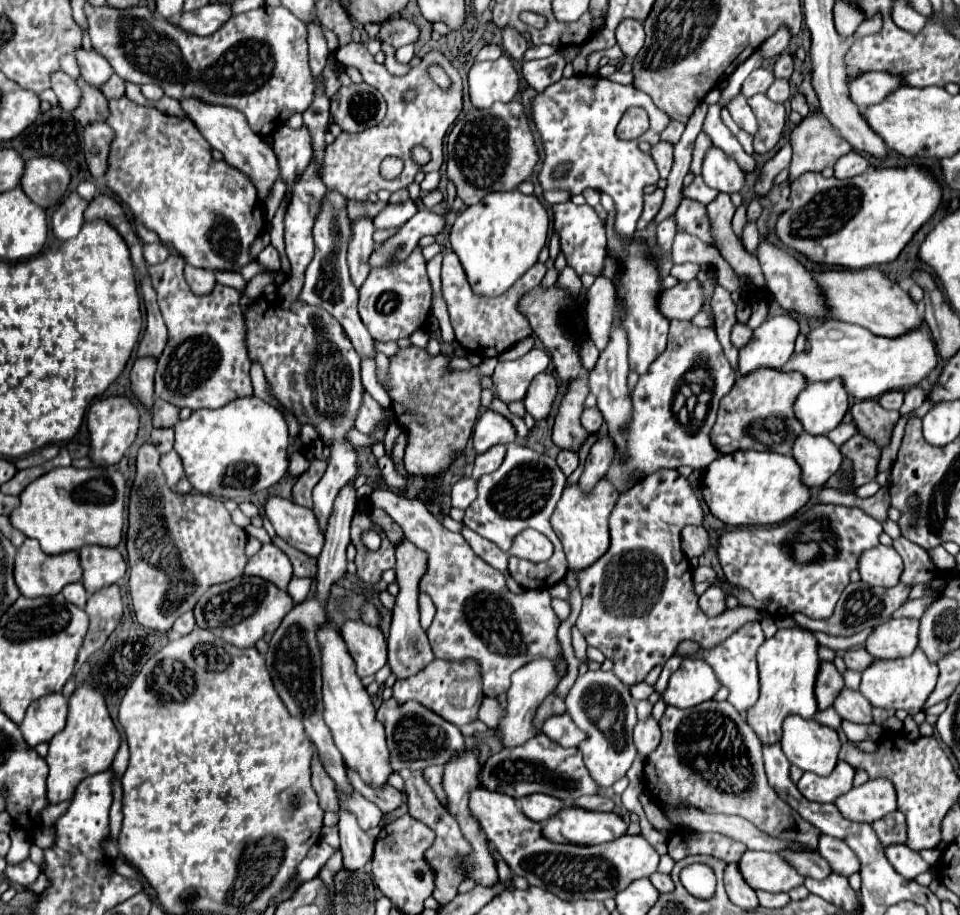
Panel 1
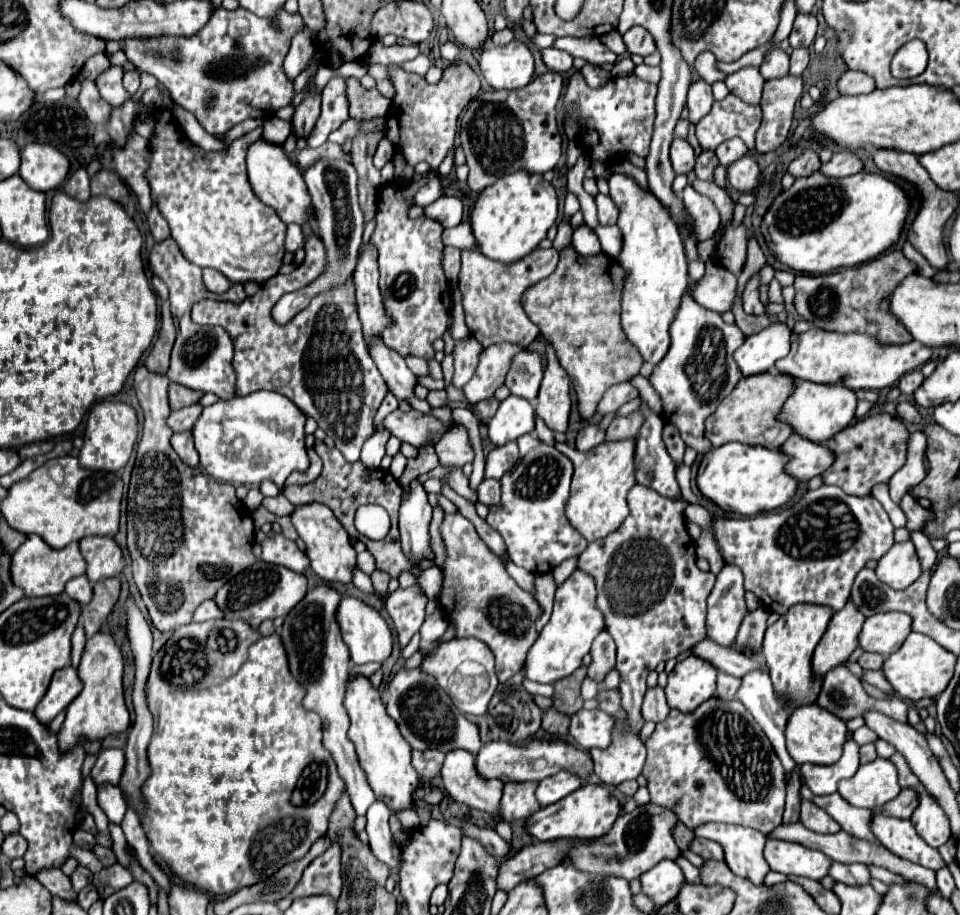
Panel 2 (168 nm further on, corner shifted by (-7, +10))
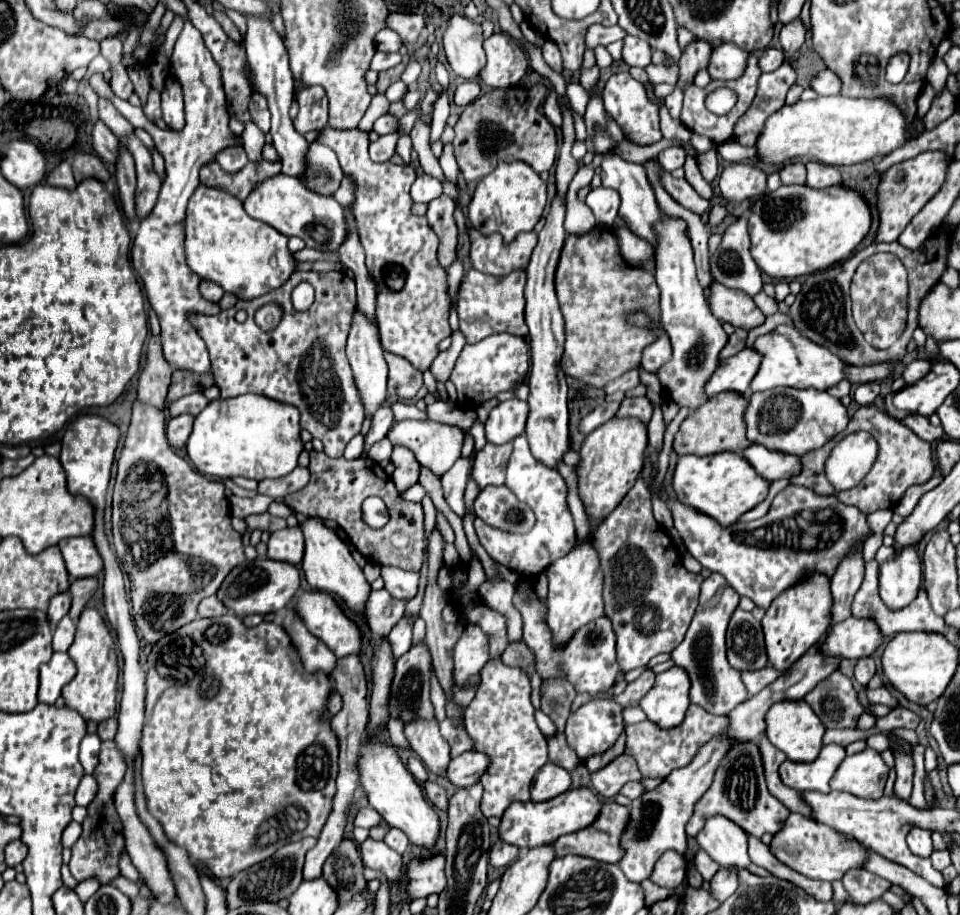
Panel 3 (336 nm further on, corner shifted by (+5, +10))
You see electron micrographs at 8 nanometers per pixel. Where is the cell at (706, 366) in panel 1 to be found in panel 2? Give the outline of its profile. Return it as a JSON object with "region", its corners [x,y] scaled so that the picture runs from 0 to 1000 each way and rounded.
{"region":[[[719,311],[710,322],[708,336],[698,355],[698,366],[698,384],[681,401],[677,419],[690,434],[692,456],[708,469],[713,484],[727,495],[735,495],[742,486],[733,480],[733,460],[771,416],[763,386],[775,375],[777,366],[767,355],[754,353],[750,342],[727,333],[721,325]]]}

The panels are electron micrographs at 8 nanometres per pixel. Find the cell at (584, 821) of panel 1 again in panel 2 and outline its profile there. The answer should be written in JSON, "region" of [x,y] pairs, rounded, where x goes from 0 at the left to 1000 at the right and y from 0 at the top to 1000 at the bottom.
{"region":[[[613,856],[604,862],[600,862],[598,867],[594,867],[594,871],[588,871],[585,875],[581,875],[581,880],[563,882],[560,889],[552,891],[552,895],[548,897],[548,908],[563,919],[577,919],[577,917],[585,917],[585,915],[619,917],[619,915],[627,915],[635,908],[635,904],[644,895],[646,886],[648,886],[648,882],[646,882],[644,873],[631,862],[631,858]]]}

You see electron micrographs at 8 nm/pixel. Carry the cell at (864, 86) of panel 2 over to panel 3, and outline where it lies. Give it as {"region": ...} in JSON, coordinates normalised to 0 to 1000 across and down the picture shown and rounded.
{"region":[[[858,75],[854,78],[848,86],[846,86],[846,97],[852,102],[852,104],[873,104],[875,97],[877,97],[877,89],[875,84],[865,78],[865,75]]]}

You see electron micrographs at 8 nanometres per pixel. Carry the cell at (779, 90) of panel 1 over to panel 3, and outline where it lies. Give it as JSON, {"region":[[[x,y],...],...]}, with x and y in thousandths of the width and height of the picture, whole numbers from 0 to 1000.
{"region":[[[833,21],[815,30],[813,47],[815,47],[815,56],[817,56],[817,67],[823,67],[823,62],[833,56],[833,51],[838,49],[838,40],[840,40],[840,34],[838,34],[838,27]]]}

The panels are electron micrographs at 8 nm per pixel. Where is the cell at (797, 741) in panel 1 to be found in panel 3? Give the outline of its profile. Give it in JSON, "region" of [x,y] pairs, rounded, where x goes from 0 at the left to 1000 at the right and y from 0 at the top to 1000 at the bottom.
{"region":[[[838,764],[835,766],[815,766],[815,768],[804,770],[802,777],[798,779],[798,792],[800,792],[798,805],[802,808],[806,816],[817,821],[823,832],[831,832],[831,834],[850,832],[856,819],[856,805],[858,805],[860,795],[856,792],[856,788],[852,788],[850,779],[844,775],[844,770]]]}

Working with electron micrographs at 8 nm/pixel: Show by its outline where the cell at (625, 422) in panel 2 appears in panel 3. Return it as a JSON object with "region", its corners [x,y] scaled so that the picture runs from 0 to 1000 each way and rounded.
{"region":[[[663,434],[663,436],[650,436],[646,440],[646,447],[642,451],[644,458],[654,458],[654,456],[663,456],[667,458],[671,464],[677,462],[679,456],[679,440],[675,434]]]}

